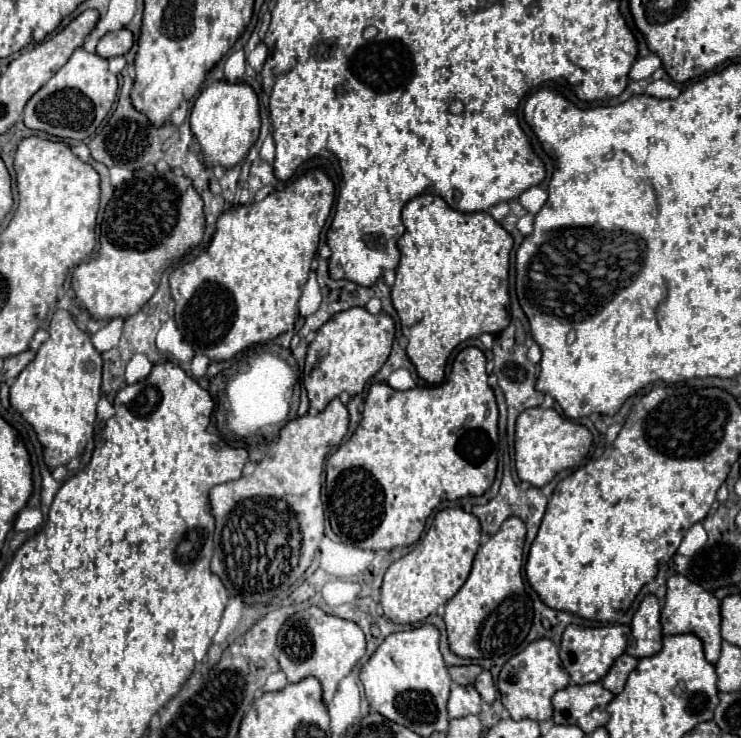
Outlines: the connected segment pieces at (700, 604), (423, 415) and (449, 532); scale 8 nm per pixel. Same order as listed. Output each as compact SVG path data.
M674 575L668 579L666 591L666 607L662 609L662 631L664 635L680 635L692 633L704 643L704 655L708 663L716 663L720 657L720 603L714 595L704 591L700 585L688 581L684 575Z
M462 349L452 363L452 373L442 385L394 391L386 383L374 383L364 401L360 427L326 461L326 495L332 531L342 541L370 551L414 545L424 531L428 515L442 501L484 495L490 489L498 463L496 453L498 407L488 385L486 357L480 349Z
M442 509L416 547L388 567L380 589L384 617L392 623L410 625L436 613L436 609L450 601L468 579L476 549L480 547L480 537L482 529L472 513L464 509Z

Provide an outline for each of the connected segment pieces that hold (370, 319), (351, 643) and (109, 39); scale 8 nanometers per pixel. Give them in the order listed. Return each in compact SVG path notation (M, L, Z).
M352 307L350 311L342 311L334 315L328 323L324 323L316 339L308 345L308 355L306 355L306 365L304 365L304 387L310 399L310 407L316 411L324 411L324 407L334 399L340 397L342 391L354 395L360 395L364 391L364 385L380 371L380 367L386 363L390 355L390 347L394 341L394 321L386 313L372 315L364 307Z
M308 607L292 615L278 635L278 661L290 683L306 677L316 677L322 685L322 701L328 705L336 693L338 683L350 675L354 665L364 657L366 641L362 629L354 621L326 615L318 607Z
M128 29L110 31L100 39L100 43L96 47L96 53L102 55L104 59L118 57L118 55L124 55L132 47L132 43L134 43L134 39L132 39L132 33Z

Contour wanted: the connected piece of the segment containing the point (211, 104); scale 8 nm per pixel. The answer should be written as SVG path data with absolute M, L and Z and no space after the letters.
M216 81L208 85L194 101L190 113L190 129L200 145L204 167L216 167L216 165L224 169L236 167L248 155L250 147L256 143L260 133L258 97L254 89L244 81L240 83Z

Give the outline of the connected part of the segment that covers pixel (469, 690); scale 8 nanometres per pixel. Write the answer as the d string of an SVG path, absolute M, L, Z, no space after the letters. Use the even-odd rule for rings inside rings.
M452 685L452 693L450 693L450 699L448 699L448 715L452 719L460 719L460 717L466 717L466 715L478 715L482 711L482 699L478 695L478 691L468 685Z

